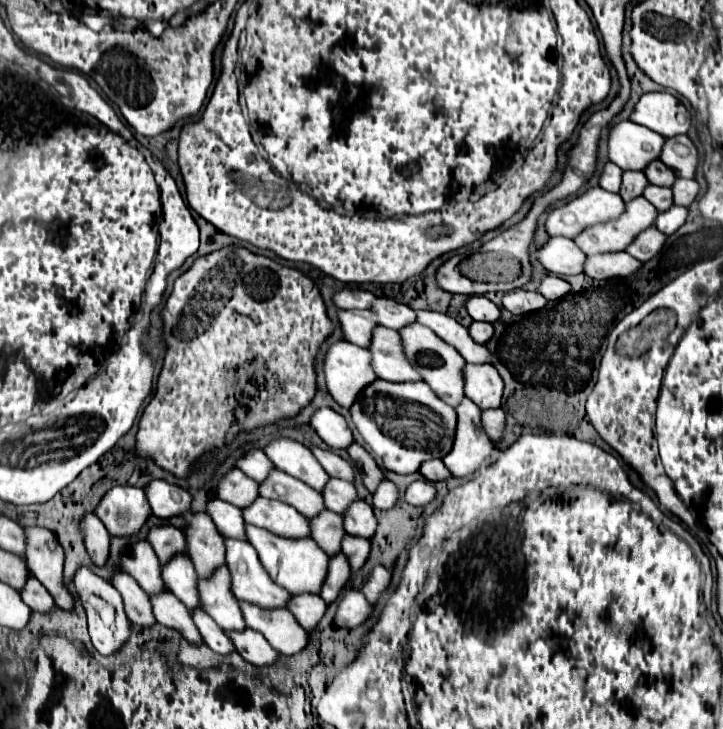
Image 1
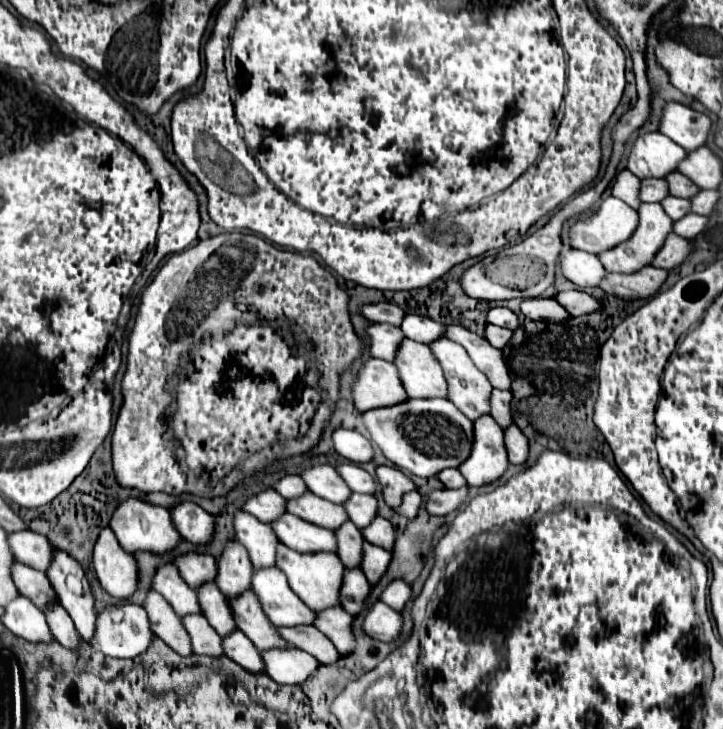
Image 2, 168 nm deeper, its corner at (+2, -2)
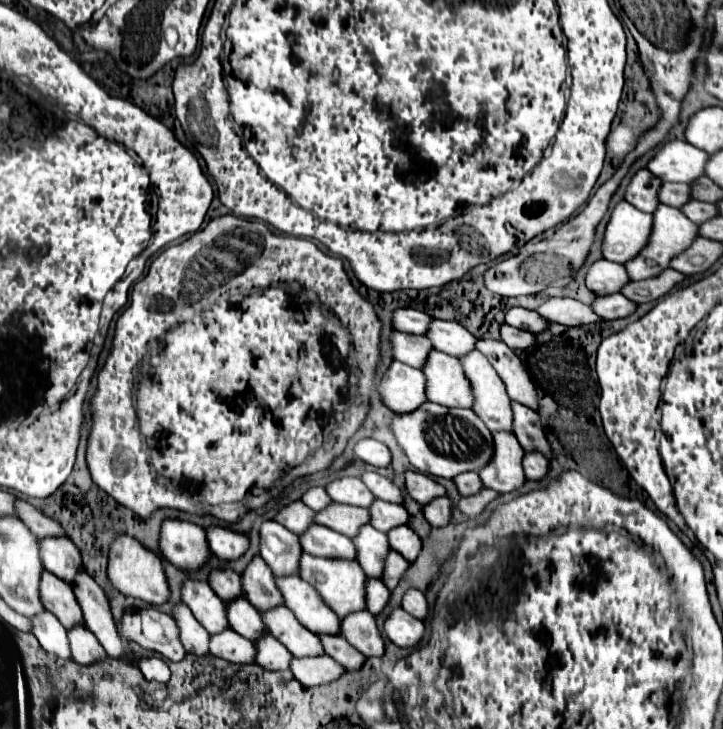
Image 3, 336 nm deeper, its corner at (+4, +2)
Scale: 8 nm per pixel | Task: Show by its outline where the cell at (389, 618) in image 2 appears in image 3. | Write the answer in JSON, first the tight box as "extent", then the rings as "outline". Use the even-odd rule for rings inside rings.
{"extent":[384,609,424,647],"outline":[[[396,609],[384,623],[386,637],[398,647],[416,647],[424,637],[424,623],[404,609]]]}

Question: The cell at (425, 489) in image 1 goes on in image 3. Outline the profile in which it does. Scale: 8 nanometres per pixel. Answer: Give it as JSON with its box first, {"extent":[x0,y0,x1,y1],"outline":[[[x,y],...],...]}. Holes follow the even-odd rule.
{"extent":[456,489,500,517],"outline":[[[484,489],[480,491],[478,495],[472,495],[472,497],[462,497],[460,503],[456,505],[464,515],[468,517],[478,517],[494,499],[498,499],[500,493],[496,493],[494,489]]]}

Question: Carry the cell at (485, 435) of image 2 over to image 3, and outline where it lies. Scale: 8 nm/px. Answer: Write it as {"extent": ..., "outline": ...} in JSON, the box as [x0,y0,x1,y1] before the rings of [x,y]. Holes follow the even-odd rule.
{"extent":[478,433,526,493],"outline":[[[492,433],[494,435],[494,457],[478,471],[486,487],[498,493],[512,493],[526,483],[522,469],[522,459],[526,451],[516,441],[512,433]]]}

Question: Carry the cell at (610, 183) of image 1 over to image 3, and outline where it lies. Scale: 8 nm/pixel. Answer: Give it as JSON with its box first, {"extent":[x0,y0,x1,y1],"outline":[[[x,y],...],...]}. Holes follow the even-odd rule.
{"extent":[626,169,662,213],"outline":[[[640,169],[628,185],[626,201],[644,213],[654,213],[656,205],[660,205],[660,199],[658,199],[660,185],[662,185],[660,177],[652,175],[648,169]]]}

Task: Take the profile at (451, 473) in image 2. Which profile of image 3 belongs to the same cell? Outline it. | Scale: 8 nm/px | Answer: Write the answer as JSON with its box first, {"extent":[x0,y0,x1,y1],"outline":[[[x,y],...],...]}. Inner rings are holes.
{"extent":[454,471,484,497],"outline":[[[468,471],[468,473],[458,475],[458,477],[454,479],[454,483],[456,483],[460,495],[464,495],[464,497],[468,497],[468,495],[472,495],[472,493],[480,493],[480,489],[484,489],[478,473],[474,473],[474,471]]]}

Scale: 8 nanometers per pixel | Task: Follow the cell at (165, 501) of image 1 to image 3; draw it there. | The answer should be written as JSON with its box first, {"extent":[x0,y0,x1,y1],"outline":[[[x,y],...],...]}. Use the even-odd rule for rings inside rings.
{"extent":[206,527,250,561],"outline":[[[208,527],[206,537],[212,553],[224,561],[240,559],[250,547],[250,539],[246,535],[224,529],[224,527]]]}

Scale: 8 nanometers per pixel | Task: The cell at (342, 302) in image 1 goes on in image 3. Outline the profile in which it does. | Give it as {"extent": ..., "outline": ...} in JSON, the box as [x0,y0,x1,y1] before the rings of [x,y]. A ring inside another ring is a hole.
{"extent":[394,309,432,335],"outline":[[[396,309],[394,311],[394,327],[402,333],[412,333],[412,335],[426,335],[428,331],[428,321],[432,317],[424,311],[418,309]]]}

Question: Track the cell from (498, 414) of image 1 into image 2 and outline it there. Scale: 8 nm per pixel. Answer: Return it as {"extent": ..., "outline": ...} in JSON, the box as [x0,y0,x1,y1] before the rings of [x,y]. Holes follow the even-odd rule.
{"extent":[504,425,528,465],"outline":[[[508,425],[504,429],[504,445],[508,451],[508,459],[514,465],[520,465],[528,457],[528,439],[522,435],[522,431],[516,425]]]}

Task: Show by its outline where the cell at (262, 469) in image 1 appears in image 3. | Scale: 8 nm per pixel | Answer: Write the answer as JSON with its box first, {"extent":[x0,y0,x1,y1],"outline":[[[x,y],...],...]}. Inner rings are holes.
{"extent":[302,487,332,511],"outline":[[[314,487],[314,489],[306,491],[304,497],[302,497],[302,501],[304,501],[310,509],[314,509],[314,511],[320,511],[320,509],[324,509],[324,507],[328,507],[328,505],[332,503],[332,499],[328,497],[328,493],[326,493],[322,487]]]}

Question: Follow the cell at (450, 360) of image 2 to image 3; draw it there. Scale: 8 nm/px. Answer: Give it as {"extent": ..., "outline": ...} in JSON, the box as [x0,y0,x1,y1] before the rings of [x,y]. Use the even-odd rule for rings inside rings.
{"extent":[460,351,512,433],"outline":[[[472,351],[460,361],[466,371],[466,377],[472,381],[474,413],[486,423],[490,431],[512,433],[512,401],[496,369],[480,351]]]}

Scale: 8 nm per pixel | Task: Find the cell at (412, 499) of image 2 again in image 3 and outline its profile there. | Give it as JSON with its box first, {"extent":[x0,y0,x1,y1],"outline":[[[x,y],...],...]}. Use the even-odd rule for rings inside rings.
{"extent":[424,497,454,527],"outline":[[[440,497],[424,505],[424,515],[432,527],[444,527],[452,523],[452,509],[454,509],[454,501],[448,497]]]}

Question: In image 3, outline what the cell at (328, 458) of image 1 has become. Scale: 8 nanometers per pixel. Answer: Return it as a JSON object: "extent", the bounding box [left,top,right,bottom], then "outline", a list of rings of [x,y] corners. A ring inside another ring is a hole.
{"extent":[360,471,404,505],"outline":[[[368,471],[368,473],[364,473],[360,479],[368,485],[368,489],[370,489],[378,499],[388,501],[388,503],[404,505],[402,489],[400,489],[400,487],[396,487],[390,479],[386,479],[386,477],[378,475],[378,473],[370,473],[370,471]]]}

